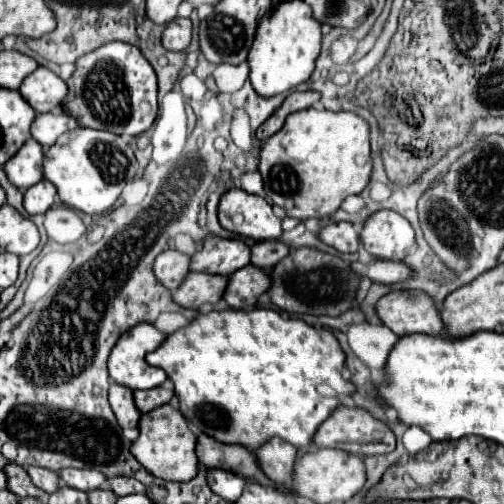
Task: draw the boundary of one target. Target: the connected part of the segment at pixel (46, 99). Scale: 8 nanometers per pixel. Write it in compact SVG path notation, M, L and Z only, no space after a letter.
M39 67L37 71L33 71L33 75L27 75L25 83L21 83L19 87L19 93L37 113L49 113L63 107L67 85L51 69Z

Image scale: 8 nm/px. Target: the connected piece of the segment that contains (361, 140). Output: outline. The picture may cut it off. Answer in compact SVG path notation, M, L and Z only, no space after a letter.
M303 109L289 115L285 127L265 141L259 155L267 201L285 209L289 217L329 217L345 197L359 195L371 175L369 125L353 113Z

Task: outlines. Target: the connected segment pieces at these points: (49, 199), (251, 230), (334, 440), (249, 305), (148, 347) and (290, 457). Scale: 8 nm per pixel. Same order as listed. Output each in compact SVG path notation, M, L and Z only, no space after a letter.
M47 179L39 181L37 185L29 187L25 191L25 199L23 199L23 207L29 215L37 215L37 213L45 213L53 203L55 203L55 195L57 189L53 183L49 183Z
M229 189L221 199L217 207L219 223L221 227L239 233L243 237L251 237L255 241L267 241L267 239L279 239L281 235L281 219L273 213L273 207L259 195L245 193L243 189Z
M339 405L337 411L333 411L333 415L325 421L325 425L321 425L317 429L317 435L313 435L313 445L315 447L343 449L351 455L357 455L357 453L361 453L361 455L383 455L383 453L391 453L395 449L395 435L385 423L371 417L365 409Z
M247 265L229 277L225 303L231 309L253 309L257 299L269 289L269 273L259 267Z
M139 323L137 327L129 329L125 335L121 335L121 339L117 341L117 345L113 347L111 355L109 355L109 377L129 389L151 389L151 387L159 387L163 385L163 381L167 379L165 371L161 371L159 367L151 367L145 363L145 355L149 351L155 351L161 343L163 343L165 335L161 331L157 331L153 325L149 323Z
M271 439L261 447L261 451L255 451L261 471L273 481L273 483L287 483L291 481L293 463L297 457L297 449L289 447L289 443L281 443L281 439Z

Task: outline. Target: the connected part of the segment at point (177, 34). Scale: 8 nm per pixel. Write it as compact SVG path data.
M173 19L161 37L161 43L167 51L185 51L191 41L191 19Z

